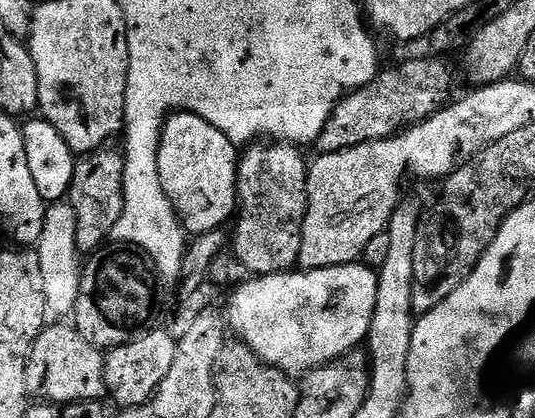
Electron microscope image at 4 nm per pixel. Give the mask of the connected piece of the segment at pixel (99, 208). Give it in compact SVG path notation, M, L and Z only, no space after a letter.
M106 145L99 151L90 151L88 155L80 156L73 165L73 180L69 186L67 202L71 209L75 209L77 249L82 253L98 250L112 236L113 226L121 216L125 156L120 150L112 151L111 148L112 146Z

